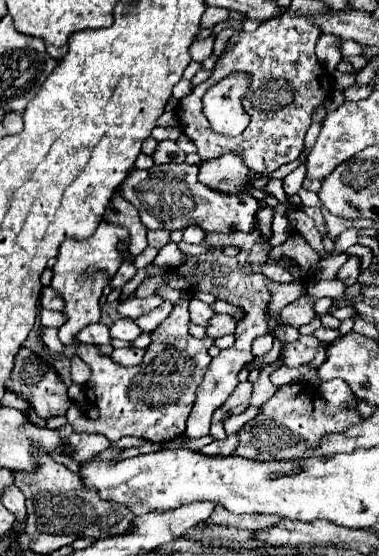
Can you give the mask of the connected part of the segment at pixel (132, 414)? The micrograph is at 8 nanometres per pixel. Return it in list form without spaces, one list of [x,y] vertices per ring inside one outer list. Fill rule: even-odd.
[[[187,301],[179,303],[173,307],[171,315],[155,329],[151,331],[151,343],[145,351],[145,357],[139,365],[135,367],[121,367],[117,363],[113,363],[109,357],[101,355],[97,351],[95,345],[85,345],[85,343],[79,343],[77,345],[77,355],[91,367],[93,375],[91,379],[87,381],[87,385],[83,387],[85,389],[85,395],[99,407],[99,417],[97,419],[89,419],[81,407],[77,407],[77,403],[73,403],[67,411],[67,421],[73,425],[73,429],[77,433],[105,433],[107,439],[111,441],[117,441],[125,435],[133,435],[133,437],[143,437],[151,443],[167,443],[167,441],[173,441],[177,437],[183,435],[185,431],[185,423],[187,423],[187,417],[191,413],[191,407],[195,403],[195,393],[199,389],[199,383],[203,381],[205,377],[205,371],[211,363],[211,357],[207,353],[207,345],[203,339],[195,339],[191,333],[189,333],[189,309],[187,309]]]

